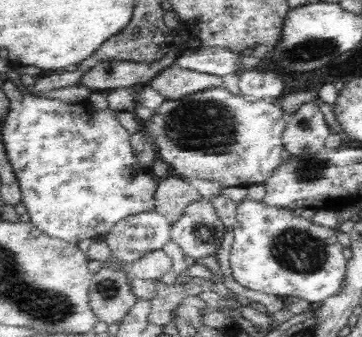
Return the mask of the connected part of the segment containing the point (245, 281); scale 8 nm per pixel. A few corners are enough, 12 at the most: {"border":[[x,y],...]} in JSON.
{"border":[[247,197],[229,265],[243,288],[338,293],[337,229]]}

